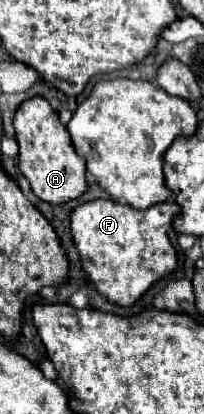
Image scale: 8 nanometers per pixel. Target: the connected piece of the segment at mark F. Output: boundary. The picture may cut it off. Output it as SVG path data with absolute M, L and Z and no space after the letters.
M96 199L78 205L70 213L72 241L82 269L100 295L116 305L130 307L154 281L178 269L180 249L176 245L176 231L172 229L172 217L178 211L180 207L170 201L140 211L126 203Z

